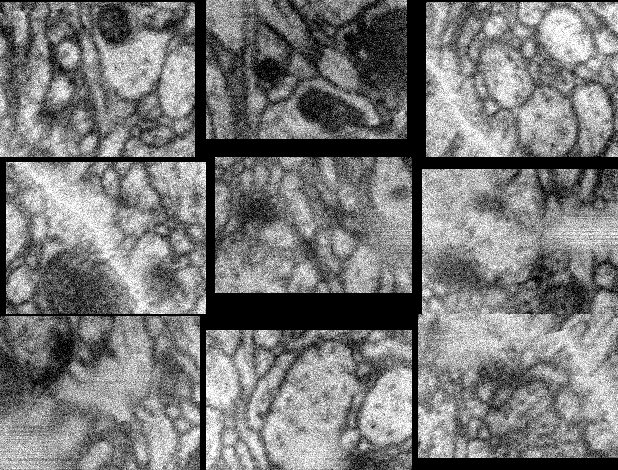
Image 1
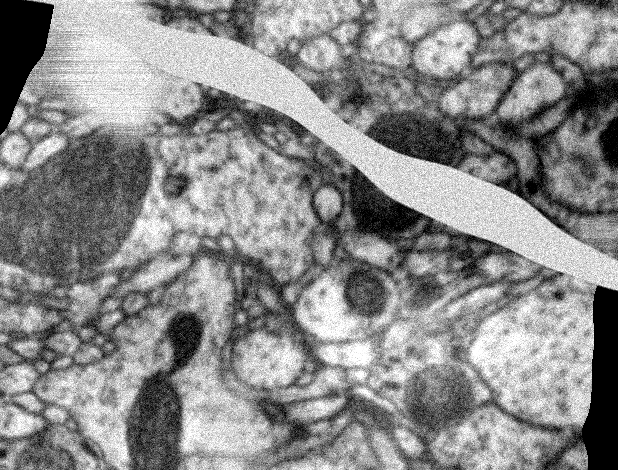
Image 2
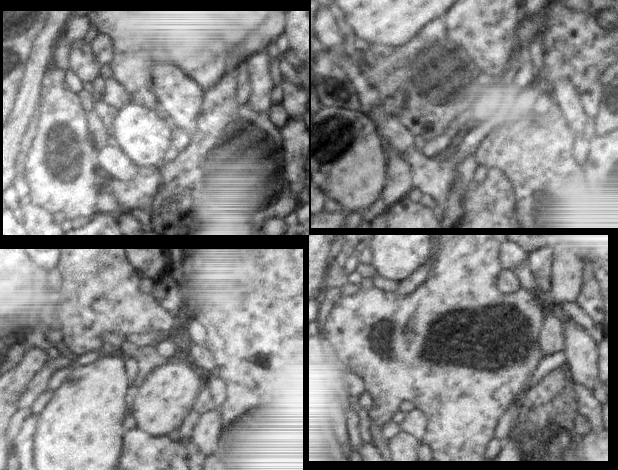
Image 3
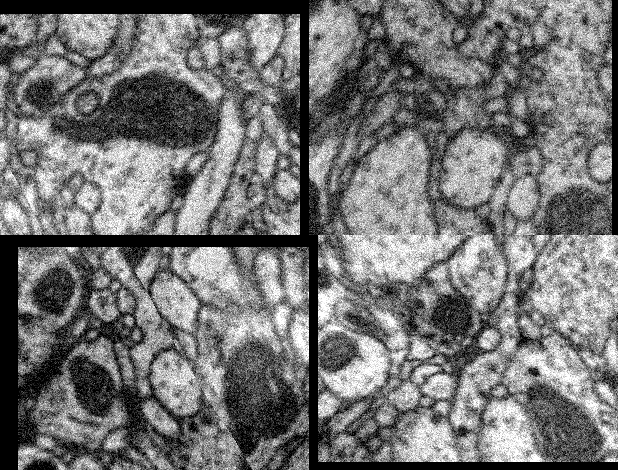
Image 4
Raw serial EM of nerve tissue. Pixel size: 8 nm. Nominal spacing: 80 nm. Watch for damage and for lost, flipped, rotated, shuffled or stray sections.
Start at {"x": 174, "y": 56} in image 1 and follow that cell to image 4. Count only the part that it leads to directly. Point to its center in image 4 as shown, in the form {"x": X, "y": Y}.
{"x": 426, "y": 451}

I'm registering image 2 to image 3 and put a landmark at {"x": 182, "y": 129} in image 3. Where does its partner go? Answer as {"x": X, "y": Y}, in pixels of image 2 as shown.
{"x": 450, "y": 91}

